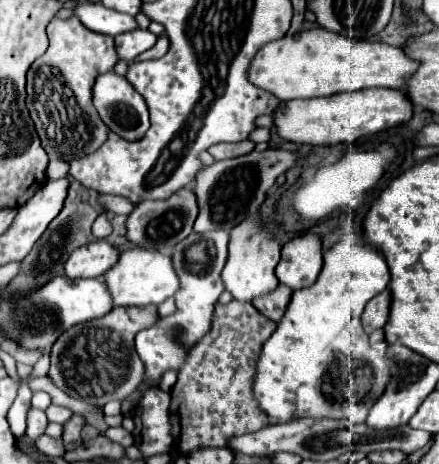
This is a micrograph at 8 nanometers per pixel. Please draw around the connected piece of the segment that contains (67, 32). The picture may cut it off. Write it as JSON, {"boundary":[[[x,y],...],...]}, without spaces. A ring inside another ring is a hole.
{"boundary":[[[76,17],[48,23],[48,51],[28,69],[26,107],[50,159],[72,161],[94,153],[108,139],[108,127],[92,105],[92,87],[98,75],[108,73],[120,61],[114,37],[86,29]]]}

